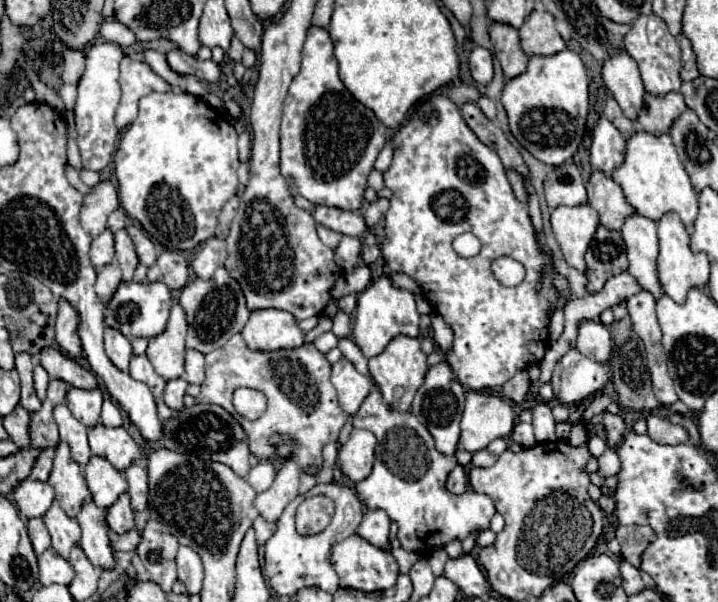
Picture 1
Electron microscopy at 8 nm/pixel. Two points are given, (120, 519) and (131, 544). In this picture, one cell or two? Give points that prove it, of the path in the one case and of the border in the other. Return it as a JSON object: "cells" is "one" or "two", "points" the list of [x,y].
{"cells":"two","points":[[111,534],[125,535],[125,532],[129,532],[129,530],[134,529]]}

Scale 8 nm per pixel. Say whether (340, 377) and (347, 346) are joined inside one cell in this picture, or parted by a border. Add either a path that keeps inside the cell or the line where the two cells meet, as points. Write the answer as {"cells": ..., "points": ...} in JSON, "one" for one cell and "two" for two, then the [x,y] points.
{"cells":"two","points":[[343,357],[349,360],[349,362],[351,362],[351,364],[353,364],[353,366],[355,366],[355,368],[361,374],[370,377]]}

